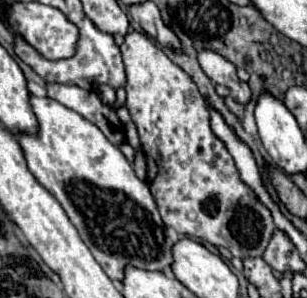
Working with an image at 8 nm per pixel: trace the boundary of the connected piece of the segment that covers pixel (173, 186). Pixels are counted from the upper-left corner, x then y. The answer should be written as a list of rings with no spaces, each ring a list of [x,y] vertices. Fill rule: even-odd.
[[[129,32],[125,36],[121,54],[127,72],[127,110],[141,138],[141,148],[147,158],[147,184],[165,226],[175,228],[177,234],[201,238],[213,246],[223,246],[239,258],[261,256],[275,230],[271,212],[259,202],[259,198],[255,198],[255,192],[245,182],[239,182],[239,170],[235,170],[231,154],[227,154],[223,142],[211,134],[211,114],[207,114],[207,104],[199,94],[197,84],[165,54],[163,48],[155,46],[141,32]]]

